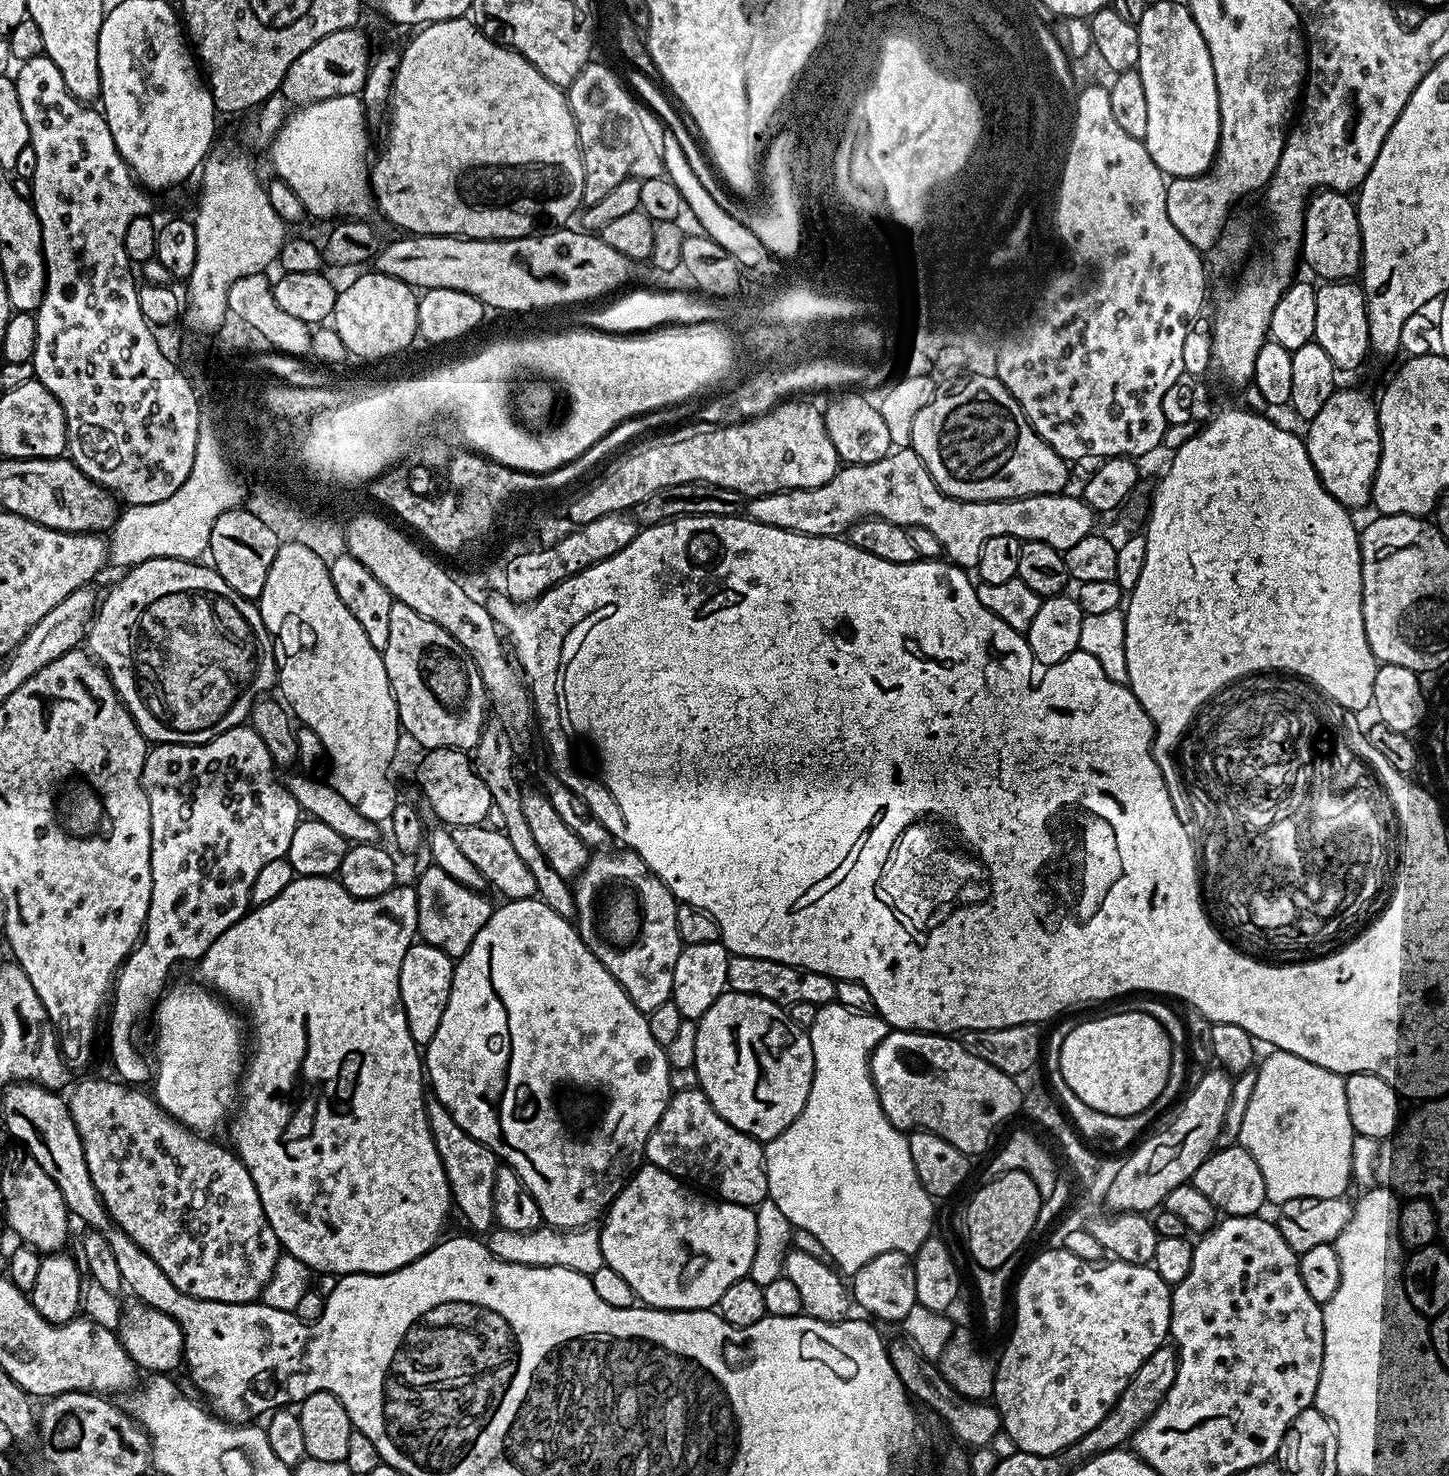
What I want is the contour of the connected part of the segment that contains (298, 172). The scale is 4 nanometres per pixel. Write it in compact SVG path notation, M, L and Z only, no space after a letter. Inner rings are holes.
M359 95L330 97L322 101L314 101L310 105L301 107L299 110L293 111L280 128L280 132L270 141L272 148L272 168L275 175L282 182L286 182L286 186L290 186L290 190L294 190L294 194L298 194L298 198L302 202L305 213L309 217L321 216L322 219L328 220L331 216L334 218L368 218L371 212L374 212L374 201L372 198L372 189L370 187L370 176L366 171L366 160L364 164L364 143L367 142L368 136L364 133L366 129L366 117L364 114L364 105L361 104Z

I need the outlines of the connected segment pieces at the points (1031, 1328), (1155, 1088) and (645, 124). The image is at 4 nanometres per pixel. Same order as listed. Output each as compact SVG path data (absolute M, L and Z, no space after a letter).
M1055 1246L1055 1248L1048 1248L1045 1252L1040 1252L1028 1265L1019 1273L1018 1279L1014 1284L1014 1292L1016 1288L1016 1325L1012 1328L1012 1337L1008 1340L1008 1345L1004 1348L1004 1353L1000 1356L1000 1361L995 1361L996 1377L994 1378L994 1386L992 1387L991 1399L994 1401L994 1407L1000 1414L1000 1423L1002 1425L1003 1435L1008 1435L1012 1439L1011 1447L1013 1449L1025 1452L1026 1454L1038 1454L1039 1456L1055 1456L1064 1451L1074 1442L1078 1442L1078 1438L1082 1438L1086 1434L1090 1434L1090 1430L1094 1430L1094 1426L1098 1426L1098 1422L1102 1422L1102 1418L1108 1416L1108 1412L1116 1404L1116 1399L1122 1394L1122 1390L1126 1390L1126 1386L1132 1380L1132 1375L1138 1370L1138 1366L1142 1366L1142 1362L1146 1362L1146 1358L1150 1358L1150 1354L1154 1354L1154 1350L1161 1348L1164 1343L1169 1339L1168 1337L1168 1296L1167 1292L1170 1292L1170 1286L1156 1273L1156 1269L1146 1264L1131 1264L1130 1262L1122 1262L1121 1260L1109 1259L1107 1262L1100 1263L1088 1263L1083 1261L1082 1258L1075 1257L1074 1254L1067 1251L1067 1249L1061 1246Z
M1122 1010L1093 1020L1082 1019L1082 1027L1076 1028L1068 1036L1068 1044L1064 1044L1064 1076L1068 1076L1068 1084L1078 1090L1078 1095L1088 1099L1088 1104L1106 1108L1109 1114L1138 1114L1138 1110L1157 1103L1162 1090L1166 1090L1168 1075L1174 1069L1172 1055L1172 1040L1157 1020L1150 1018L1150 1014Z
M587 63L566 89L584 167L585 205L602 202L621 182L664 175L662 134L665 127L651 109L633 95L620 72L598 63Z

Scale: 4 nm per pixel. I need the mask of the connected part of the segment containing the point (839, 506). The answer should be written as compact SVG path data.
M897 447L883 456L878 462L869 464L844 464L836 469L834 478L817 488L799 488L775 492L765 496L754 496L747 501L746 514L754 522L762 522L762 526L778 526L782 530L801 532L807 536L843 537L853 524L865 520L868 516L886 518L886 522L894 522L906 529L925 528L938 538L943 555L953 564L959 564L965 570L975 569L978 558L982 554L982 546L990 542L990 538L998 538L1001 534L1010 534L1010 538L1020 541L1033 540L1046 542L1046 546L1054 546L1054 550L1065 552L1070 546L1082 542L1082 538L1093 535L1092 528L1098 520L1097 513L1092 511L1079 495L1068 496L1067 491L1054 494L1034 494L1026 498L1013 500L959 500L953 496L945 496L930 478L922 458L910 447Z

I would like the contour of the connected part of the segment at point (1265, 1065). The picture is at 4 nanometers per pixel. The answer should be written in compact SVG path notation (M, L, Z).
M1275 1050L1267 1053L1269 1056L1264 1061L1259 1061L1255 1069L1256 1081L1254 1082L1254 1094L1250 1094L1250 1102L1246 1106L1246 1115L1242 1117L1242 1130L1240 1131L1239 1145L1245 1148L1258 1162L1258 1170L1262 1170L1262 1182L1266 1182L1267 1203L1279 1206L1290 1202L1290 1198L1338 1198L1347 1193L1347 1188L1352 1184L1352 1147L1356 1132L1350 1126L1350 1113L1346 1106L1346 1086L1344 1077L1334 1074L1330 1070L1322 1070L1322 1066L1314 1066L1306 1058L1302 1058L1296 1052L1278 1052Z

